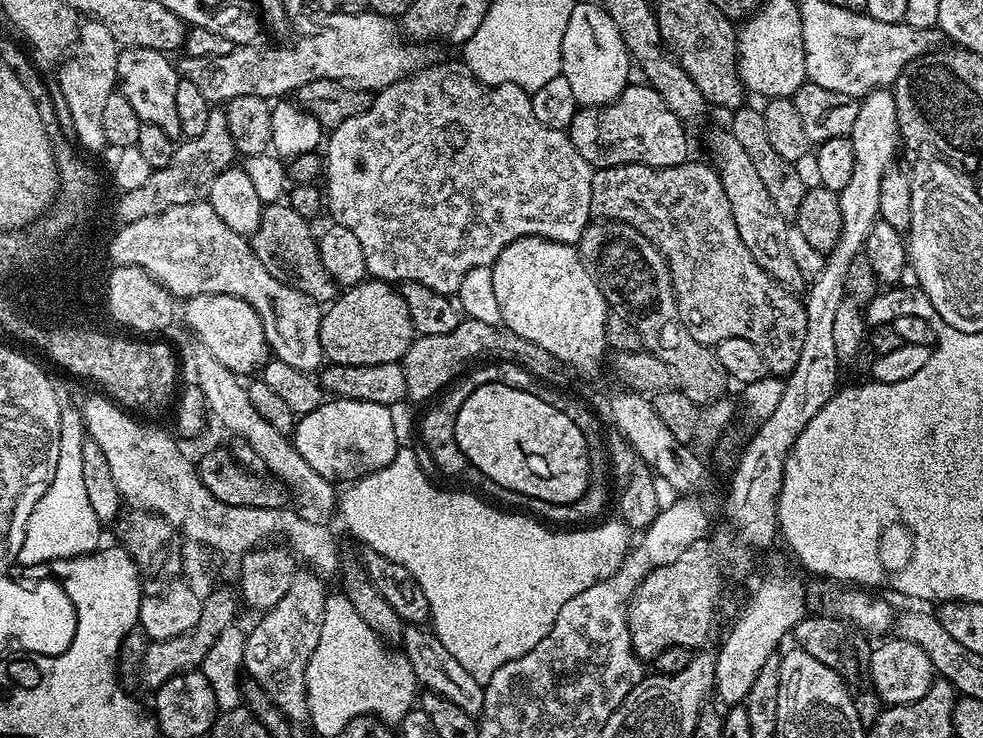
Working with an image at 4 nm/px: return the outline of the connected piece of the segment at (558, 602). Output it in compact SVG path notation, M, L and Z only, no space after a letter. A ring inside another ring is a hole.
M404 446L397 447L394 458L384 468L360 477L345 488L348 489L338 496L338 513L345 526L361 540L364 548L373 548L414 574L414 582L426 594L431 631L480 685L494 678L498 666L506 666L506 662L514 662L514 658L522 658L522 654L534 650L550 634L558 610L574 594L582 594L597 580L613 576L630 551L630 529L619 519L551 532L547 523L531 515L503 512L468 492L447 492L431 484L423 466L416 461L415 450ZM555 564L568 564L568 576L556 572Z

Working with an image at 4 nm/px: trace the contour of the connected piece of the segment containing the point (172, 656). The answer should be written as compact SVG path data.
M213 589L212 593L202 600L204 609L198 622L190 631L178 638L151 641L146 650L146 658L142 658L140 678L143 687L155 690L161 688L171 676L199 669L204 663L210 646L214 646L218 634L222 634L222 630L233 627L237 623L236 602L238 604L238 596L235 591Z

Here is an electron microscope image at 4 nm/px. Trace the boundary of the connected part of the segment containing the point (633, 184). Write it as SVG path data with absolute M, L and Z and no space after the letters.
M692 158L678 166L666 166L665 168L655 168L645 164L623 164L613 168L597 168L592 173L592 214L593 217L605 220L623 220L624 223L634 226L643 236L656 243L656 247L664 255L664 261L668 263L674 294L678 302L680 321L684 323L686 330L690 330L690 334L695 340L714 346L718 342L722 342L722 338L746 338L748 341L754 342L754 346L758 346L758 351L762 354L762 358L766 358L766 366L773 376L787 377L788 373L794 370L794 366L798 366L798 357L802 354L802 342L806 338L804 301L795 291L783 288L777 280L770 278L770 274L766 274L766 270L762 270L758 266L758 262L754 262L750 250L746 250L746 242L742 242L742 238L738 234L738 226L734 226L734 214L730 214L730 202L726 198L726 190L722 190L720 176L711 163L699 164L695 158Z

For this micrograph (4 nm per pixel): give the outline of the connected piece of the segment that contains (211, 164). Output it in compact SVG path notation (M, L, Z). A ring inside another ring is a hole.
M213 110L202 134L189 136L177 143L174 158L170 158L170 166L155 169L146 186L138 186L138 190L130 190L119 197L121 200L116 204L117 221L120 224L138 222L138 218L157 216L170 210L170 206L186 206L190 202L205 199L214 178L233 167L232 156L234 157L234 147L227 114L224 110Z

